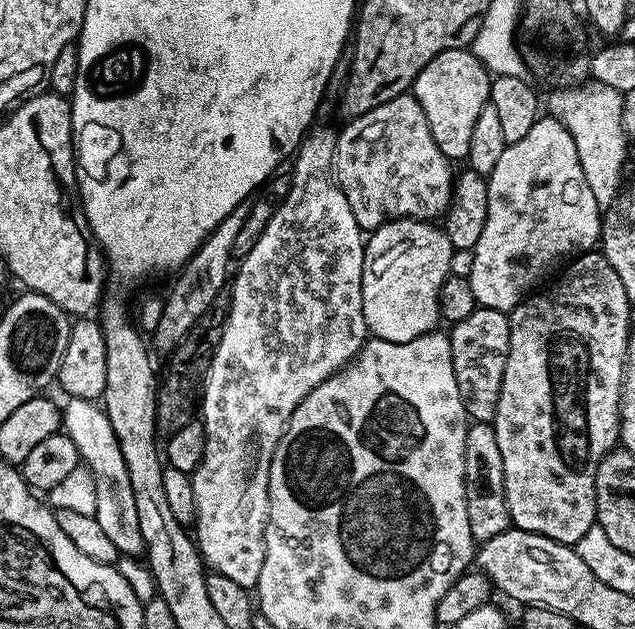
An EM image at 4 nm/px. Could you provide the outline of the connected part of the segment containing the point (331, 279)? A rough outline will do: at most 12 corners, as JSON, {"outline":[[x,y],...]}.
{"outline":[[312,125],[229,282],[190,475],[258,587],[297,404],[363,349],[364,231]]}

